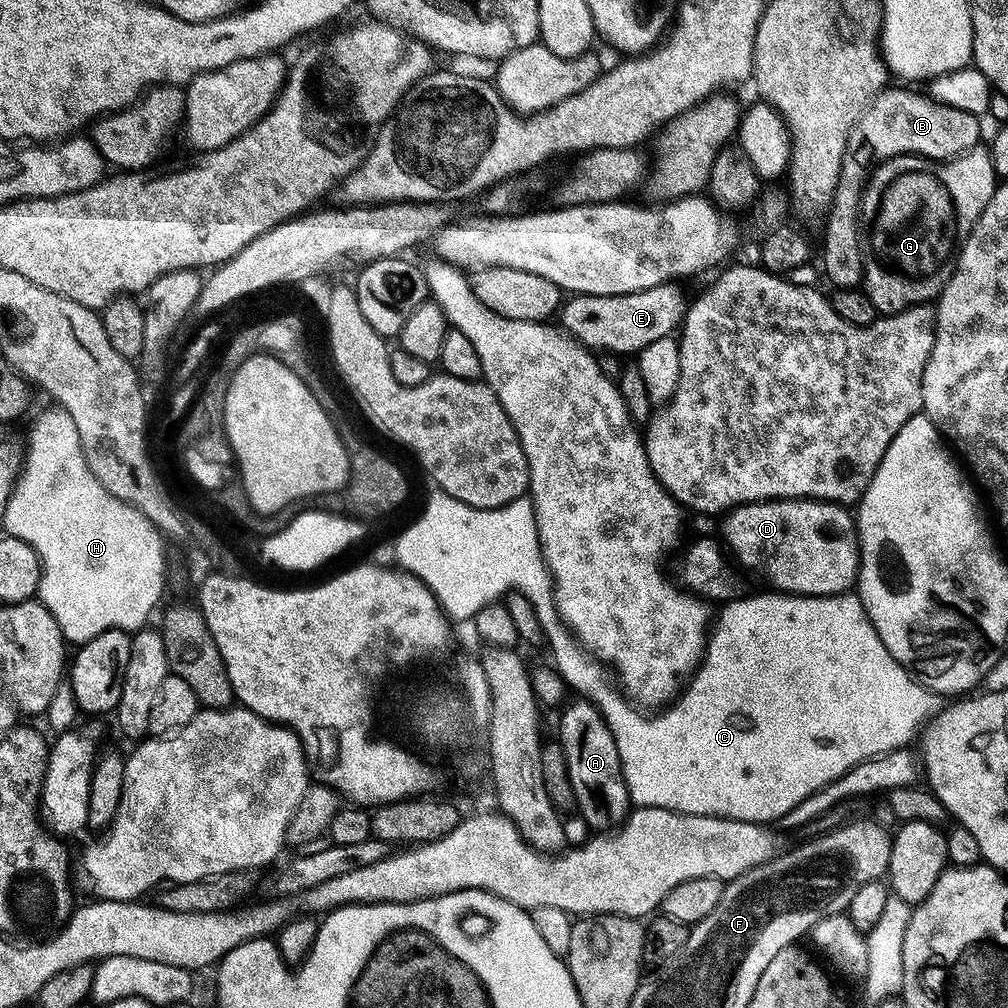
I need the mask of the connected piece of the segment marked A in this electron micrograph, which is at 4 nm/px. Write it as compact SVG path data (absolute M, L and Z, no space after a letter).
M587 698L574 700L559 713L561 716L558 743L564 749L578 815L588 823L589 829L597 833L607 832L623 822L630 811L628 787L620 765L618 746L614 742L614 734L610 734L610 726L596 705Z

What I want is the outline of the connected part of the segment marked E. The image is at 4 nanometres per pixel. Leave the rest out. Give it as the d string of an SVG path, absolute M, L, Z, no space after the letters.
M669 282L654 286L652 289L644 289L638 293L628 293L625 296L585 296L573 295L563 301L558 313L558 320L561 320L563 327L569 336L580 341L585 348L597 350L605 348L608 352L639 352L650 342L658 342L658 338L673 335L681 327L686 311L686 299L680 293L680 284Z

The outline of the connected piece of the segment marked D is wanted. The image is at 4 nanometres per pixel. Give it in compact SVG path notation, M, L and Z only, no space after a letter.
M766 500L758 504L741 504L740 507L731 509L723 517L724 540L732 547L732 552L748 568L757 568L771 587L778 592L787 592L793 596L838 596L849 591L848 588L857 583L860 574L860 541L858 539L858 524L847 507L842 504L832 504L828 500Z

